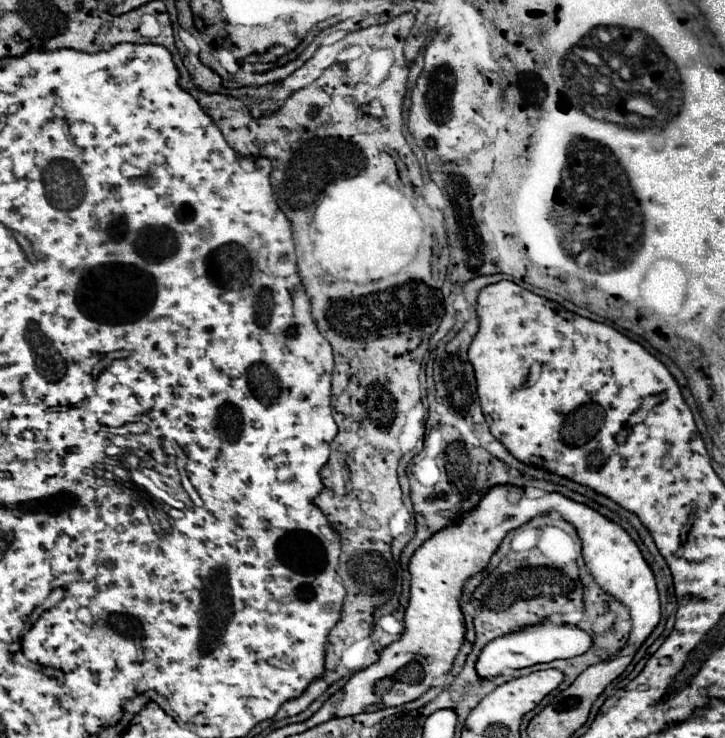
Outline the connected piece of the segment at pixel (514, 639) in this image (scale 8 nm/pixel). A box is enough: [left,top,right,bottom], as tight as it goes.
[476,621,592,677]

